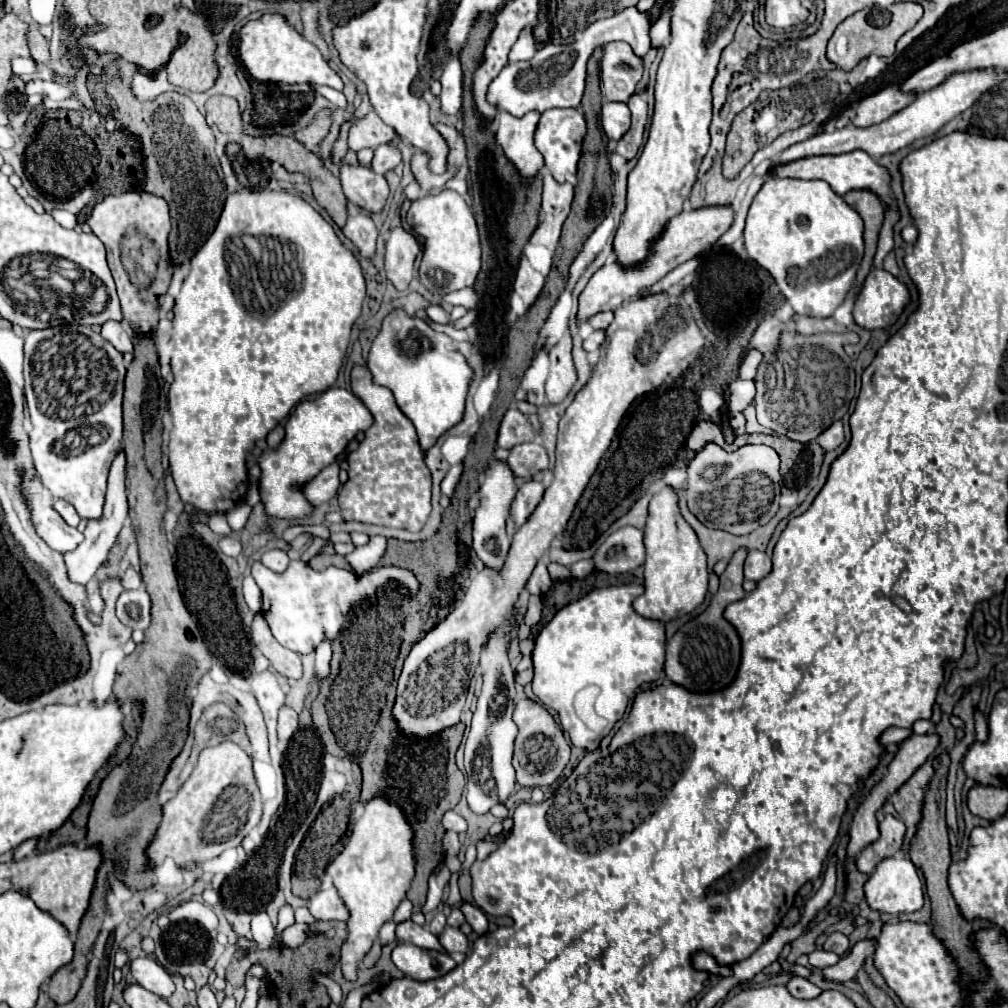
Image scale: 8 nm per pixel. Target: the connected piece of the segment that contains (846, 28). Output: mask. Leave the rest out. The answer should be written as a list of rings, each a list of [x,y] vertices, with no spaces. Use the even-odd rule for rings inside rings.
[[[897,2],[885,10],[859,10],[845,18],[833,32],[827,48],[827,58],[843,70],[851,70],[861,58],[875,52],[879,56],[891,56],[895,52],[895,42],[911,30],[923,16],[919,2]]]

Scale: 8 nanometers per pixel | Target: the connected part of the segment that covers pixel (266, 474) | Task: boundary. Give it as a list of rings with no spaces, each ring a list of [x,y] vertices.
[[[329,388],[323,394],[319,394],[317,398],[313,398],[313,400],[299,402],[295,406],[295,410],[291,412],[291,416],[287,418],[285,440],[281,442],[281,446],[275,448],[275,450],[267,450],[265,452],[265,460],[259,460],[259,466],[263,470],[263,476],[261,476],[261,498],[265,502],[267,514],[277,516],[277,518],[287,518],[287,520],[295,520],[295,518],[307,516],[311,512],[311,504],[303,498],[301,490],[293,490],[293,486],[295,484],[303,486],[305,482],[313,480],[325,466],[335,462],[335,458],[345,450],[345,446],[359,432],[365,432],[371,424],[373,424],[371,412],[345,388]]]

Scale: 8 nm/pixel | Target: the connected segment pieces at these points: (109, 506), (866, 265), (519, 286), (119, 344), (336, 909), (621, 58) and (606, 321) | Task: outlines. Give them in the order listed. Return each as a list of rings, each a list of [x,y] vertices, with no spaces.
[[[123,452],[115,458],[113,466],[111,466],[111,472],[109,472],[109,486],[107,486],[107,498],[105,498],[105,506],[103,506],[103,514],[101,518],[97,520],[89,520],[87,522],[87,528],[85,528],[85,540],[73,550],[73,552],[67,552],[65,554],[65,564],[69,568],[69,578],[73,582],[79,582],[79,584],[87,584],[95,570],[99,568],[99,564],[107,558],[107,552],[109,548],[113,546],[123,522],[127,520],[127,496],[125,487],[125,456]]]
[[[851,190],[843,196],[843,200],[855,208],[859,212],[859,216],[865,222],[865,256],[861,262],[861,268],[857,272],[857,288],[861,288],[865,276],[871,270],[871,262],[877,250],[877,238],[879,238],[879,230],[883,226],[883,202],[879,200],[877,194],[869,192],[869,190]]]
[[[523,254],[521,260],[519,260],[519,268],[515,272],[513,290],[525,300],[525,306],[527,308],[535,302],[535,298],[541,292],[543,284],[545,284],[545,276],[541,272],[533,270],[531,264],[529,264],[529,260],[527,260],[527,256]]]
[[[105,322],[101,336],[109,340],[119,352],[133,352],[133,342],[129,332],[123,328],[121,322]]]
[[[335,888],[319,890],[309,900],[309,910],[317,920],[349,920],[349,910]]]
[[[623,41],[609,42],[601,62],[601,92],[605,100],[627,102],[643,74],[643,58]]]
[[[613,311],[599,312],[589,319],[589,323],[595,330],[607,329],[613,318]]]

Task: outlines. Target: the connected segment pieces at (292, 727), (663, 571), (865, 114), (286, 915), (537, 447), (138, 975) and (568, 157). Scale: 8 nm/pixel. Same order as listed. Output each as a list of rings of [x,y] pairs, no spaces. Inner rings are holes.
[[[283,706],[279,710],[279,726],[277,726],[277,734],[279,734],[279,740],[285,742],[285,740],[291,740],[293,734],[297,732],[297,712],[289,706]]]
[[[661,486],[649,504],[649,518],[645,526],[645,592],[635,598],[633,610],[649,620],[663,624],[693,612],[707,594],[707,558],[699,546],[697,534],[683,520],[677,508],[677,496],[669,486]]]
[[[883,88],[875,94],[869,94],[859,100],[859,104],[855,108],[853,124],[855,126],[879,124],[879,122],[887,120],[889,116],[897,114],[899,110],[903,110],[905,106],[909,106],[913,102],[913,98],[915,98],[913,94],[903,94],[895,88]]]
[[[283,906],[281,908],[281,920],[277,922],[277,926],[275,926],[275,944],[281,944],[281,934],[283,934],[283,930],[287,928],[287,926],[291,926],[295,922],[295,918],[293,918],[293,908],[291,906]]]
[[[529,442],[529,444],[513,446],[507,462],[513,468],[515,476],[533,478],[539,470],[545,470],[549,466],[549,456],[547,456],[547,450],[543,450],[541,444]]]
[[[151,956],[135,958],[131,962],[131,974],[145,990],[149,990],[161,998],[169,998],[175,992],[175,984],[173,984],[171,976]]]
[[[553,108],[541,114],[541,120],[535,130],[535,146],[545,158],[545,166],[553,174],[557,182],[565,182],[567,176],[575,174],[577,170],[577,160],[581,152],[581,142],[587,134],[583,114],[575,108]]]

